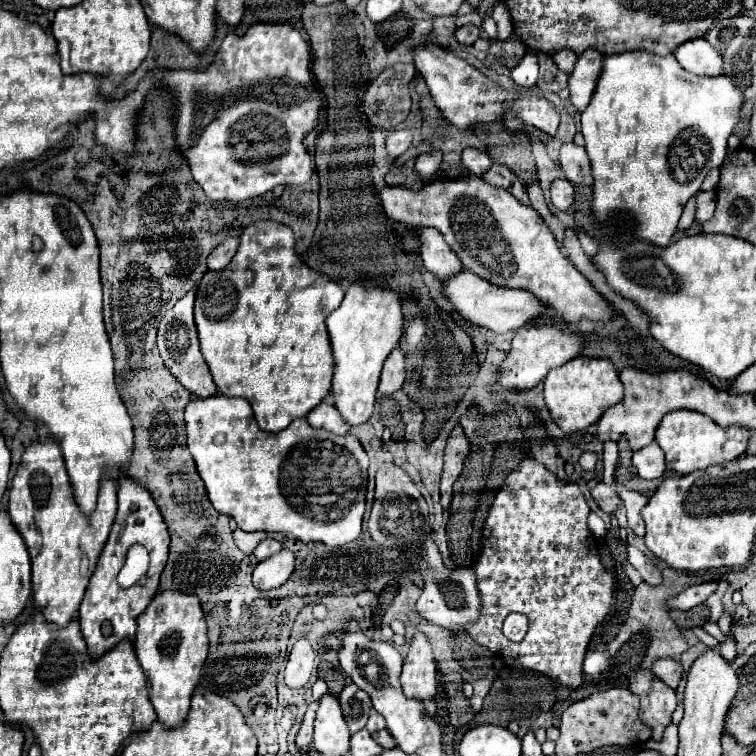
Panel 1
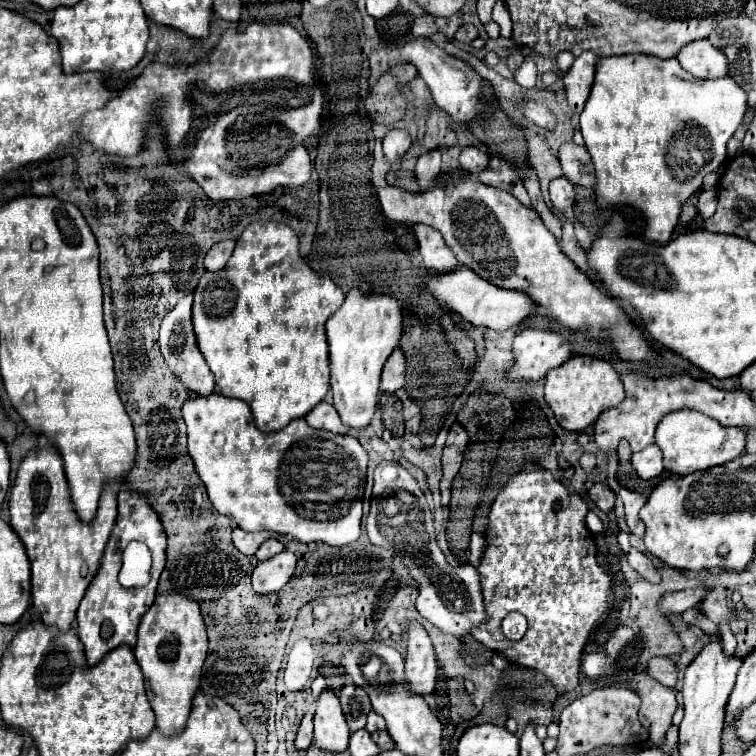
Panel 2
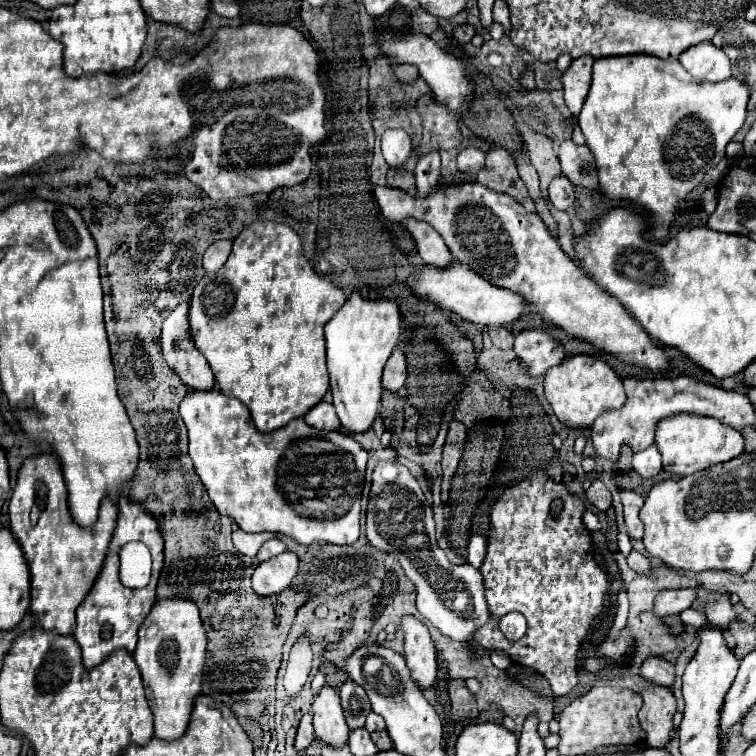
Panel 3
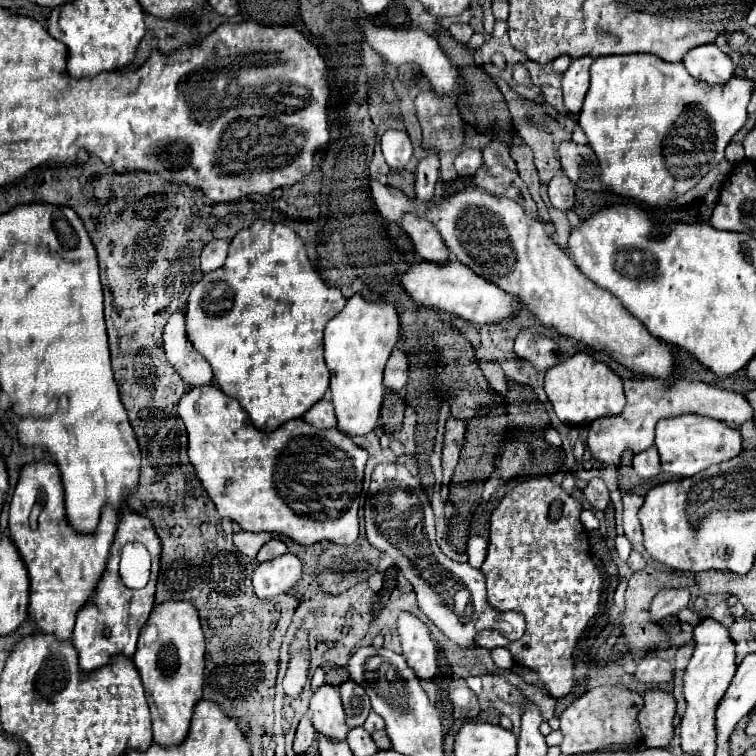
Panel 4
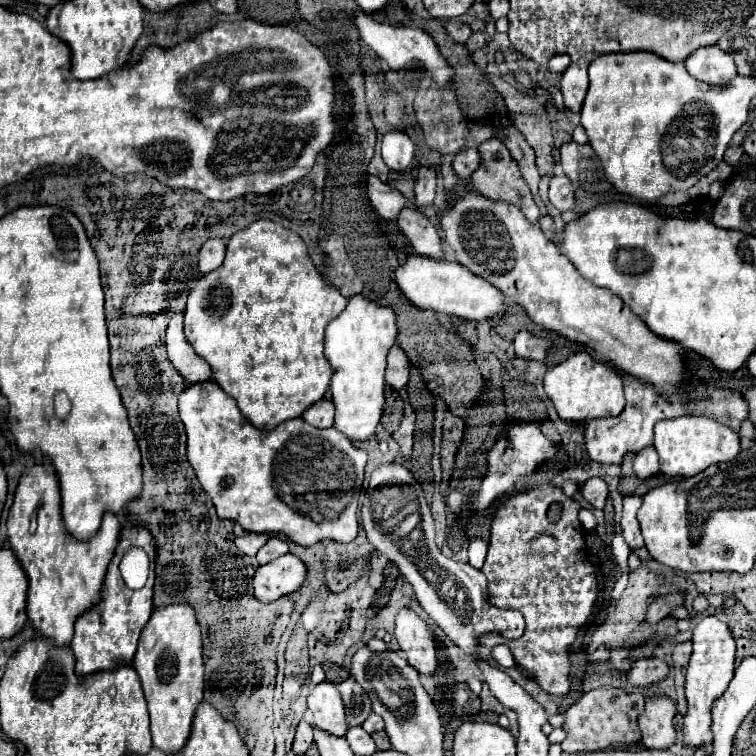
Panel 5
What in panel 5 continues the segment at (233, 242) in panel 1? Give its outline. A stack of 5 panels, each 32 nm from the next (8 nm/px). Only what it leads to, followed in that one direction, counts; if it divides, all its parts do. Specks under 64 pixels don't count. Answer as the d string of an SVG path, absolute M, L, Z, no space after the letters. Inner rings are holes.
M210 238L202 244L198 252L198 268L202 274L216 270L224 262L224 250L226 250L226 240Z

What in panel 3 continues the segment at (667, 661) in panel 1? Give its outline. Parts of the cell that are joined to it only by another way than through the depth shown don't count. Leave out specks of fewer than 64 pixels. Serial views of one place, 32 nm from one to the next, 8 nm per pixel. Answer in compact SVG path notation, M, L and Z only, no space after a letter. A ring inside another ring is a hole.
M650 656L640 666L640 678L646 682L662 684L662 686L672 686L674 684L674 666L660 656Z

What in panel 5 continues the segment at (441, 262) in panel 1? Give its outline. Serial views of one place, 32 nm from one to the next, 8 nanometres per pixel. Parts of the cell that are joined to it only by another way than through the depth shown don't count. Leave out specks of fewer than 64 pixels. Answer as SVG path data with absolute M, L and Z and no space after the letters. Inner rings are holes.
M404 208L394 222L410 240L416 254L428 258L442 258L442 238L428 216L414 208Z

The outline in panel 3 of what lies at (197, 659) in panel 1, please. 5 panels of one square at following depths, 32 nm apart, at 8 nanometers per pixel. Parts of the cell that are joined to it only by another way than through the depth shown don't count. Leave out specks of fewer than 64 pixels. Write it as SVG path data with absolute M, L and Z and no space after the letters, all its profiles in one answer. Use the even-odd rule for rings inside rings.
M158 600L140 626L134 660L154 714L154 736L164 742L182 738L188 730L192 704L202 692L202 670L206 660L206 632L196 604L192 600Z

